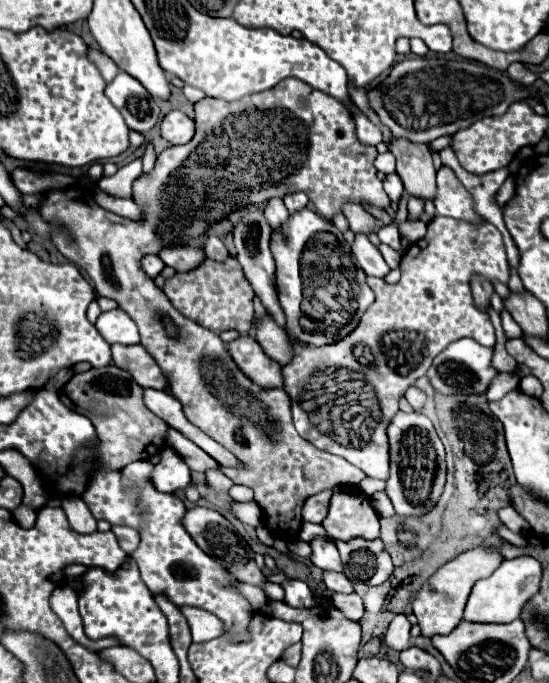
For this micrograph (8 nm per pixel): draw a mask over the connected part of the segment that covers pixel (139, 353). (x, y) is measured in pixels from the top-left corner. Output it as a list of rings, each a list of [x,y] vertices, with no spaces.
[[[113,344],[111,352],[113,352],[115,366],[121,370],[127,370],[141,388],[167,390],[167,386],[169,386],[167,376],[163,374],[159,364],[141,344],[135,344],[135,346]]]

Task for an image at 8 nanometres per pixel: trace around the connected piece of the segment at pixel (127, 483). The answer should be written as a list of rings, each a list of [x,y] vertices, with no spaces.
[[[137,460],[121,472],[93,470],[83,500],[89,506],[91,514],[97,520],[107,520],[109,524],[125,524],[141,534],[141,544],[131,554],[139,566],[141,580],[153,596],[167,596],[177,608],[195,606],[215,614],[223,622],[225,634],[231,634],[231,640],[245,642],[249,640],[249,622],[255,614],[253,606],[235,590],[237,580],[211,556],[207,556],[193,538],[185,532],[181,520],[185,516],[185,506],[175,494],[163,494],[149,484],[149,474],[153,464]]]

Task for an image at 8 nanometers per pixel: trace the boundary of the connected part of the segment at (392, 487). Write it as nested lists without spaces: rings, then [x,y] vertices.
[[[397,412],[387,428],[389,436],[389,478],[385,492],[401,516],[421,516],[439,500],[445,486],[445,450],[431,424],[421,412]]]

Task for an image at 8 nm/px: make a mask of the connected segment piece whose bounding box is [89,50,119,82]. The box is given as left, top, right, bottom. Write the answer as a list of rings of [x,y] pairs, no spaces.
[[[89,50],[89,58],[97,64],[99,72],[103,74],[103,78],[105,78],[107,82],[111,82],[111,80],[117,76],[119,68],[117,68],[115,62],[113,62],[111,58],[107,58],[105,54],[101,54],[101,52],[97,52],[97,50]]]

